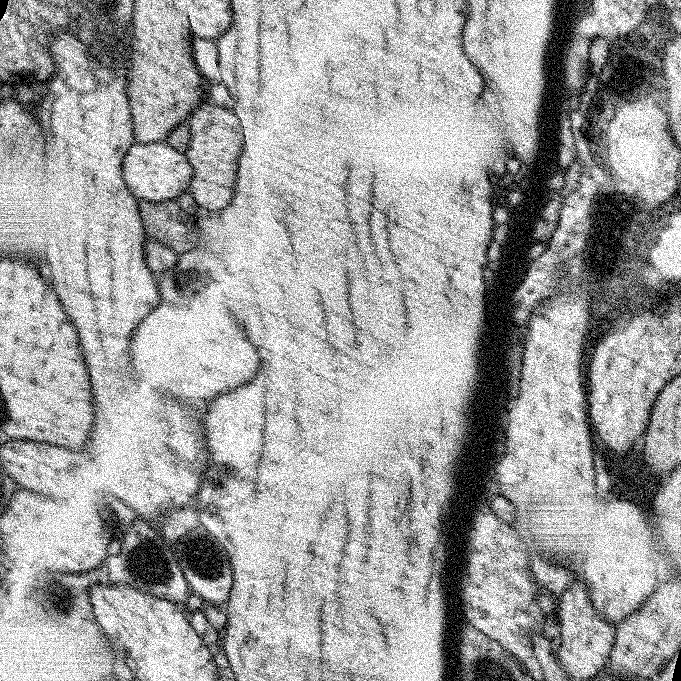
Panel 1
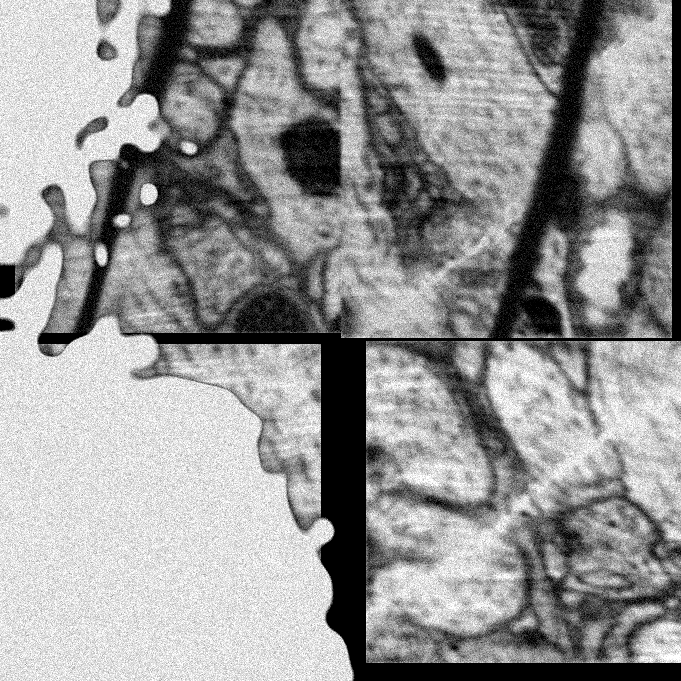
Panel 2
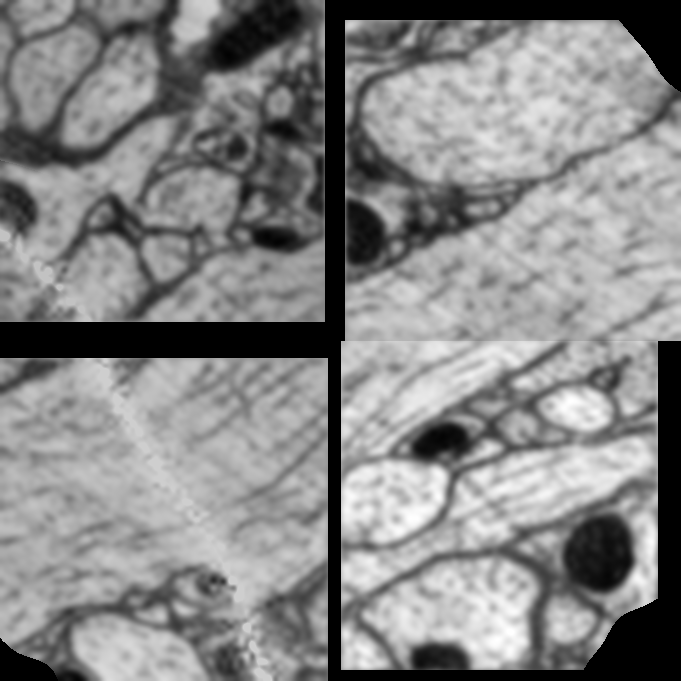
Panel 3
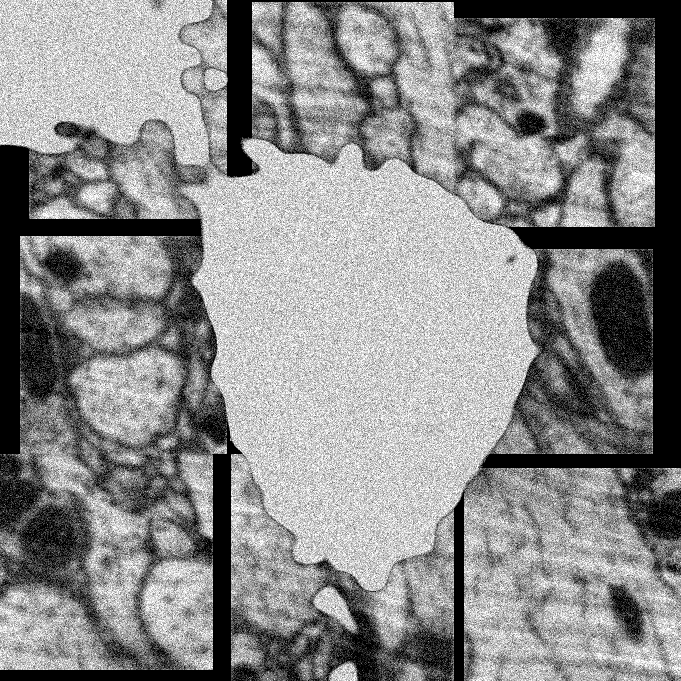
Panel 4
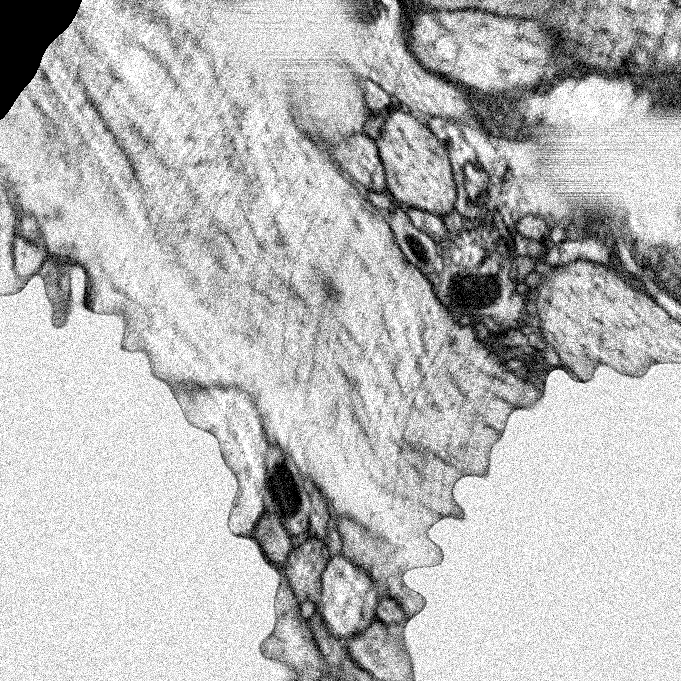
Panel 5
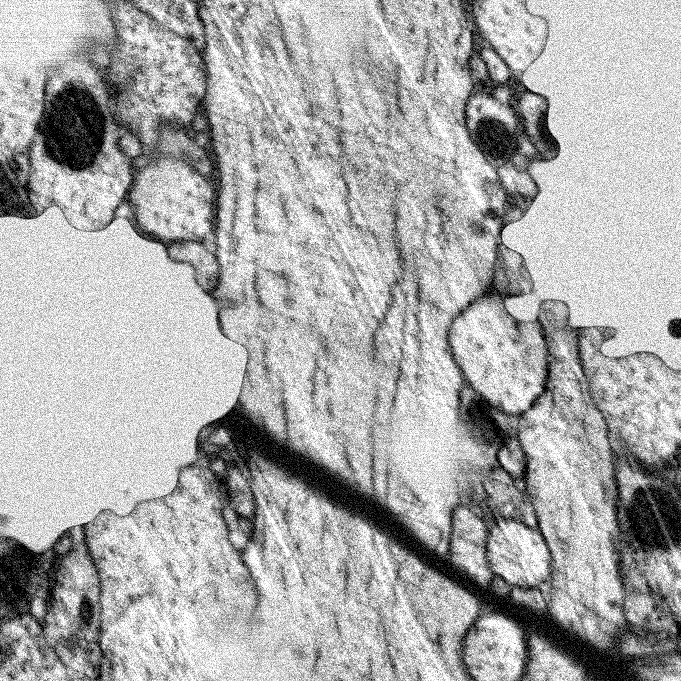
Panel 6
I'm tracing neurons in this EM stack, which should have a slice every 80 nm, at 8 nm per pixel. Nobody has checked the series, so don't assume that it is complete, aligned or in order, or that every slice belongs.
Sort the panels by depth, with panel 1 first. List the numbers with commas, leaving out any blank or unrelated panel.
1, 6, 3, 5, 4, 2

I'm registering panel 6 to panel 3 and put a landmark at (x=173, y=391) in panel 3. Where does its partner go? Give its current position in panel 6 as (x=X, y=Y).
(x=256, y=219)

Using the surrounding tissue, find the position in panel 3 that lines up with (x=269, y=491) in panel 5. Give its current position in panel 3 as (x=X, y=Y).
(x=423, y=456)

